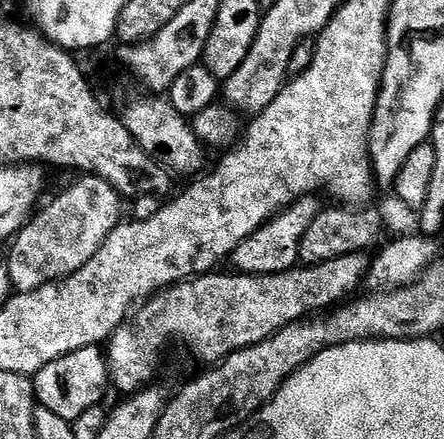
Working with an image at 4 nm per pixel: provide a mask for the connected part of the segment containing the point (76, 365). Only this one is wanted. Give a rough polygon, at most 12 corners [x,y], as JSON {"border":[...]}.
{"border":[[96,347],[46,363],[34,397],[71,423],[105,400],[110,366]]}

